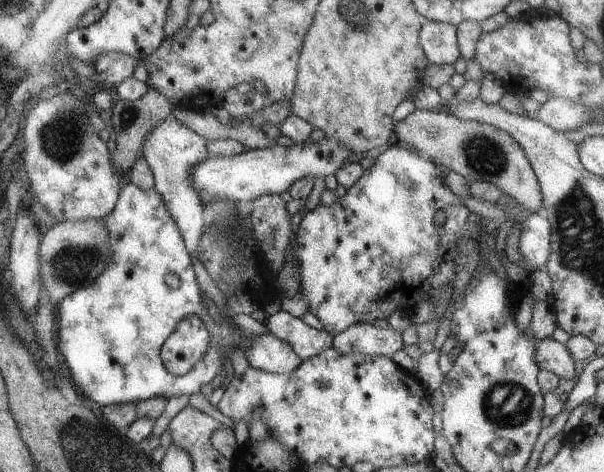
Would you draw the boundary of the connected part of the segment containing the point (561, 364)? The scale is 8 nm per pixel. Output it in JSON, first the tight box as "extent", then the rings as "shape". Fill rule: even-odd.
{"extent":[534,337,575,379],"shape":[[[551,337],[536,339],[534,359],[540,369],[554,372],[559,378],[571,379],[575,374],[575,361],[569,349]]]}

